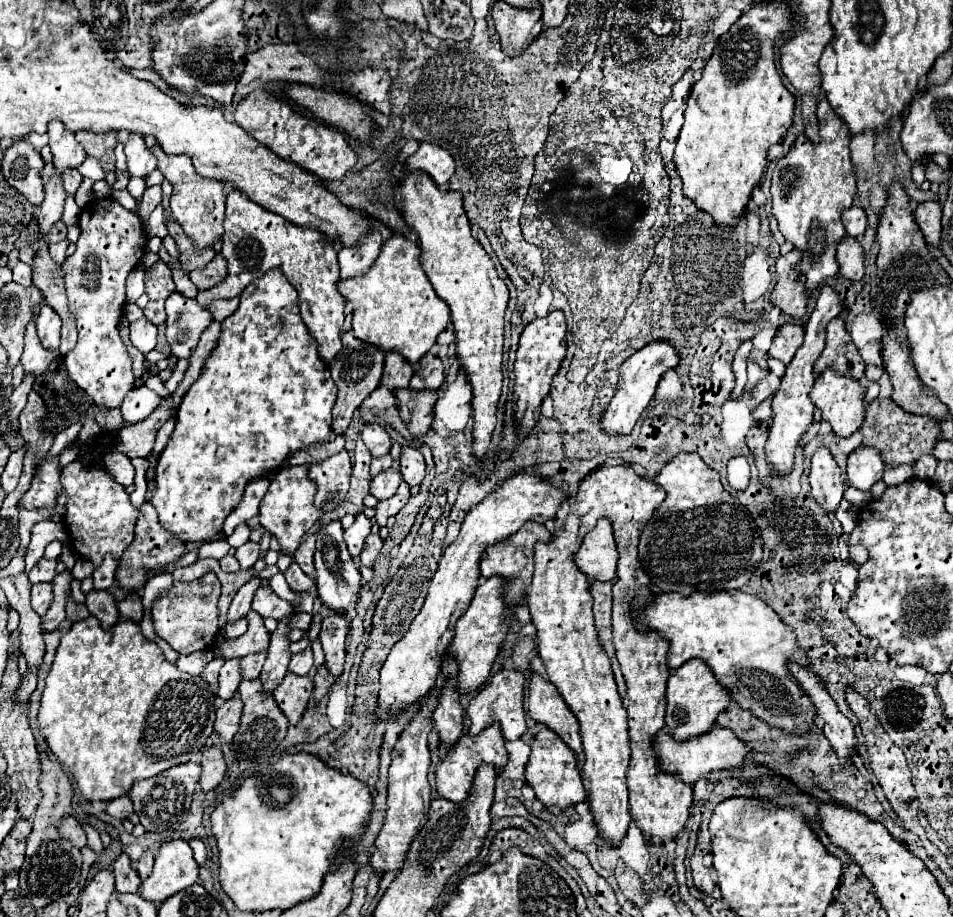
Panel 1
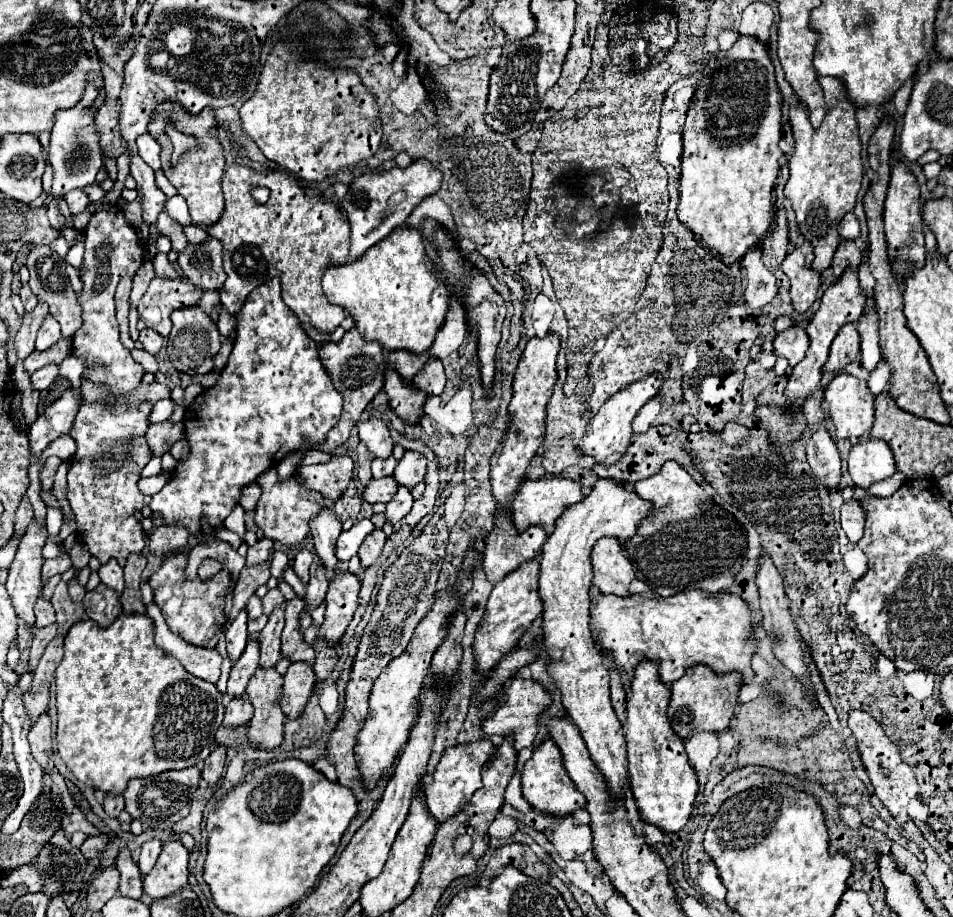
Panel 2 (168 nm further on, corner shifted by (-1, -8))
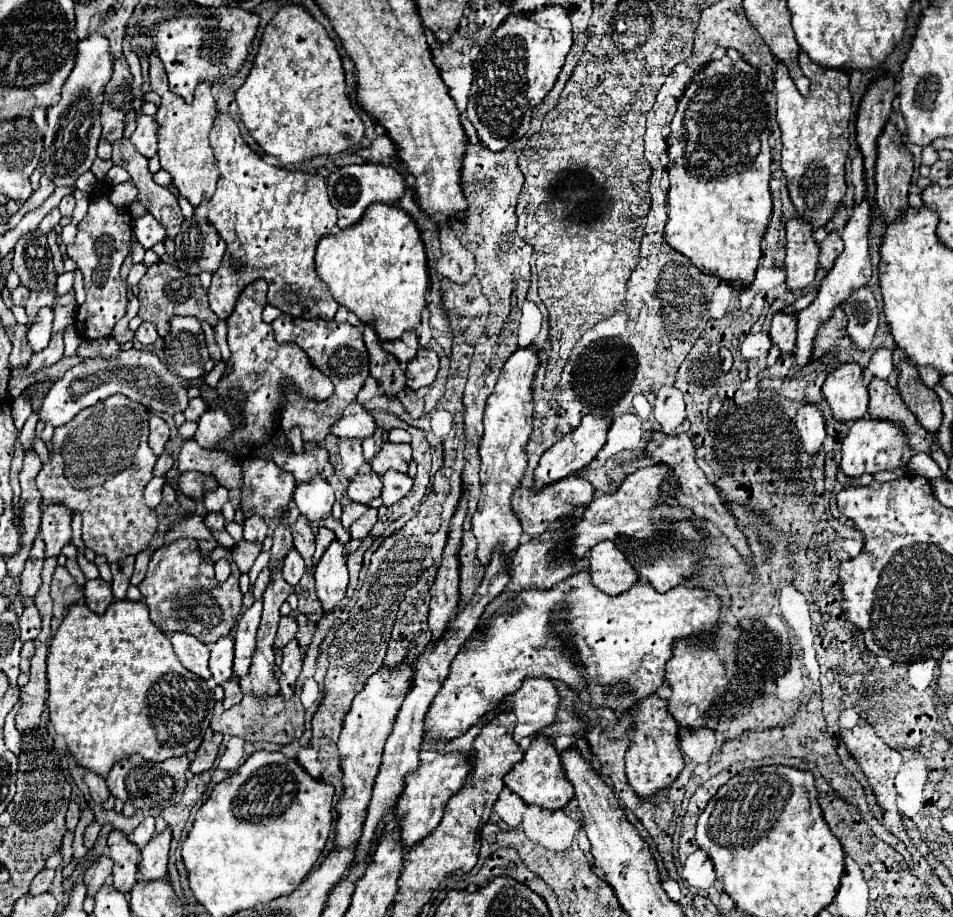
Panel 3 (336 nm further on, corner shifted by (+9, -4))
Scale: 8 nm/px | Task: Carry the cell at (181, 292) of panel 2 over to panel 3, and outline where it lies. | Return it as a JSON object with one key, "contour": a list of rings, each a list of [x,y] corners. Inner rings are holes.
{"contour":[[[156,262],[148,268],[144,278],[140,280],[140,298],[138,300],[140,300],[138,316],[142,320],[154,322],[158,328],[158,334],[162,338],[168,334],[170,320],[174,316],[194,316],[200,322],[208,322],[212,328],[218,324],[218,318],[214,316],[214,312],[210,312],[208,296],[206,296],[206,290],[200,286],[200,278],[190,276],[166,262]]]}

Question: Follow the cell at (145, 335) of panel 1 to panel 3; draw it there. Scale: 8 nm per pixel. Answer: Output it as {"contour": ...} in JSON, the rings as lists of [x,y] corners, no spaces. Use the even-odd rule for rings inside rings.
{"contour":[[[142,322],[142,326],[136,332],[136,338],[144,344],[144,346],[152,346],[158,340],[158,332],[156,326],[152,322]]]}

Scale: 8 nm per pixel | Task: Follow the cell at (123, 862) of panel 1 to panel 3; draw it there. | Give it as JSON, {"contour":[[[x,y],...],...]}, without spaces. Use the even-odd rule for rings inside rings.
{"contour":[[[112,830],[108,836],[108,856],[114,860],[114,872],[112,872],[114,886],[120,892],[128,894],[130,888],[136,884],[138,860],[140,860],[138,846],[132,844],[124,832]]]}

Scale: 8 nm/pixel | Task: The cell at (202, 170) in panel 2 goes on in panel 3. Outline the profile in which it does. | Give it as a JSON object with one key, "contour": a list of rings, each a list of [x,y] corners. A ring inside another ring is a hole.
{"contour":[[[156,52],[154,56],[150,56],[150,84],[152,84],[152,90],[162,98],[162,104],[158,106],[158,112],[156,112],[156,120],[160,124],[160,130],[158,130],[160,164],[166,172],[172,174],[180,194],[186,196],[190,204],[196,208],[204,198],[210,198],[214,194],[216,182],[218,182],[216,158],[208,142],[208,134],[216,118],[216,102],[212,96],[212,86],[208,82],[200,82],[196,86],[194,100],[188,104],[184,98],[170,92],[166,72],[162,68],[162,60],[158,60]]]}

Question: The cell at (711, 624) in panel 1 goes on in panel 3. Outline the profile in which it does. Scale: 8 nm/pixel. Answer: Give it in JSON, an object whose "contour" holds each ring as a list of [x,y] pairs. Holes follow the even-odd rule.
{"contour":[[[576,572],[570,578],[554,584],[550,590],[538,590],[538,588],[526,588],[526,592],[520,592],[514,600],[508,600],[498,612],[492,614],[492,618],[486,624],[480,624],[478,630],[472,634],[472,638],[460,648],[460,652],[456,654],[456,658],[452,660],[452,668],[448,678],[442,682],[440,692],[436,694],[436,698],[432,700],[428,712],[426,712],[426,720],[424,720],[424,742],[428,746],[438,746],[438,744],[446,744],[462,734],[466,734],[484,714],[494,712],[498,708],[498,704],[504,700],[504,696],[510,696],[516,692],[518,686],[522,686],[522,680],[526,678],[540,678],[546,676],[550,680],[562,680],[564,684],[568,684],[576,694],[588,694],[588,702],[592,704],[592,708],[610,708],[616,714],[616,720],[620,718],[620,714],[628,712],[632,706],[636,706],[642,698],[652,696],[660,684],[664,682],[664,666],[672,656],[672,648],[674,648],[674,640],[678,638],[694,638],[706,632],[714,632],[718,628],[718,618],[720,618],[720,598],[710,592],[710,590],[702,590],[702,588],[686,588],[686,586],[674,586],[668,592],[660,594],[654,588],[650,588],[650,584],[634,584],[630,590],[618,594],[618,596],[608,596],[602,594],[592,582],[590,582],[590,574],[588,572]],[[578,650],[578,662],[582,664],[582,670],[576,670],[576,662],[574,662],[574,654]]]}

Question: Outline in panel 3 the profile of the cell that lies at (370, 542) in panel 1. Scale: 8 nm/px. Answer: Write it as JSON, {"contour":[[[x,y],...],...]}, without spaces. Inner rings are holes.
{"contour":[[[368,508],[352,526],[350,526],[350,552],[354,552],[362,540],[368,536],[368,532],[372,530],[372,526],[376,524],[378,514],[374,508]]]}

